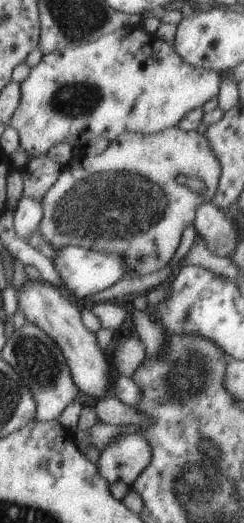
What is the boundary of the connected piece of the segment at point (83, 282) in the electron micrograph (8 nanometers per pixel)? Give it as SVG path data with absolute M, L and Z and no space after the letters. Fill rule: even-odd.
M74 245L56 251L52 262L63 282L64 291L74 300L90 298L91 295L110 288L122 279L126 272L126 260L120 254L110 250L93 251Z

